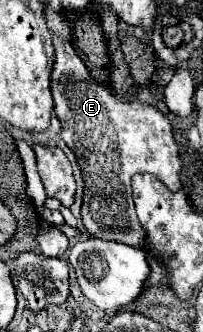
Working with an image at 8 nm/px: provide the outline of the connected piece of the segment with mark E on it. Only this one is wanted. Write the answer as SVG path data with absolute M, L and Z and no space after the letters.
M55 36L53 46L55 66L51 74L51 92L61 122L61 138L75 152L85 180L81 208L83 226L93 238L117 240L149 254L149 248L145 246L145 230L141 230L135 214L131 176L135 172L151 172L171 192L181 188L179 144L173 136L173 128L159 110L145 102L117 100L89 74L69 40Z

